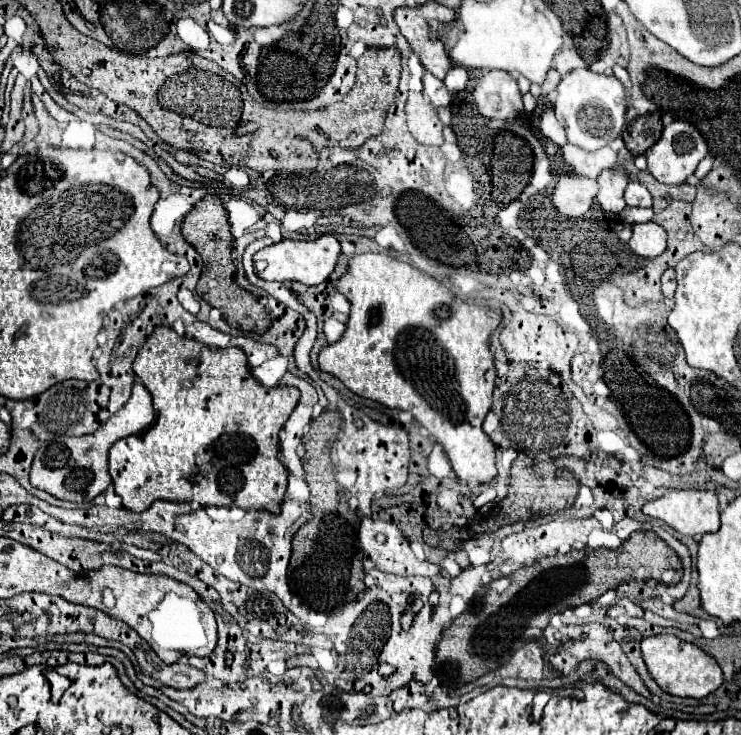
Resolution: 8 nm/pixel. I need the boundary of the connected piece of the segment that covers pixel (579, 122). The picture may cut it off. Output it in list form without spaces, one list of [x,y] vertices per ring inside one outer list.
[[[579,67],[567,73],[557,85],[555,115],[557,115],[557,121],[565,127],[569,143],[587,151],[595,151],[607,145],[609,141],[613,141],[621,133],[627,121],[625,87],[615,75],[607,77],[607,75],[593,73],[587,67]]]

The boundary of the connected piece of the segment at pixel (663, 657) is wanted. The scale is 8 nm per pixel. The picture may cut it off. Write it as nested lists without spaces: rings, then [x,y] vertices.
[[[653,635],[653,637],[643,639],[641,653],[643,653],[643,659],[647,663],[651,677],[659,683],[663,691],[671,695],[703,699],[715,689],[719,689],[723,683],[723,671],[719,663],[697,645],[681,641],[675,635]]]

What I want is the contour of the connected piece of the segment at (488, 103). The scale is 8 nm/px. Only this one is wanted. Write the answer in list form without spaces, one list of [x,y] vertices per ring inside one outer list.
[[[489,71],[477,81],[474,102],[481,115],[487,118],[512,121],[524,111],[517,81],[507,71]]]

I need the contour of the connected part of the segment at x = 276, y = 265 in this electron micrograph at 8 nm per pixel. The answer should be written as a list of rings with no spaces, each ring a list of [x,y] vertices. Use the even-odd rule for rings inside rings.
[[[323,235],[313,241],[293,241],[283,239],[255,253],[255,273],[265,281],[299,281],[305,285],[319,285],[329,279],[333,273],[337,259],[341,255],[341,245],[333,235]]]

